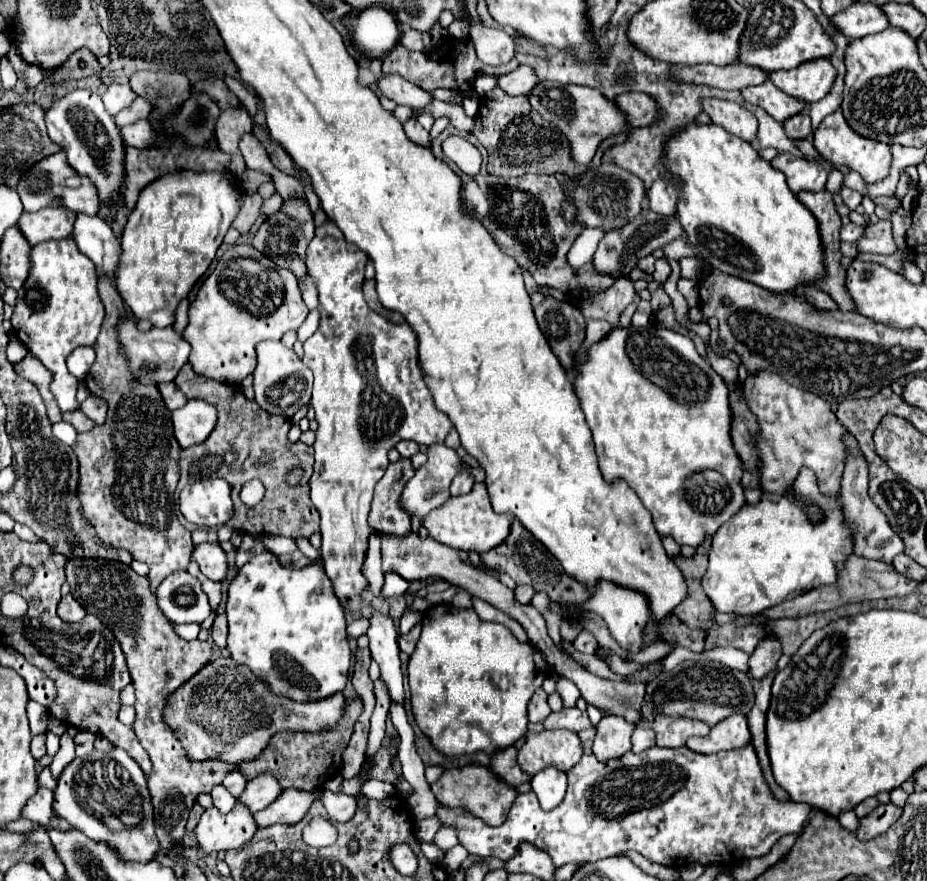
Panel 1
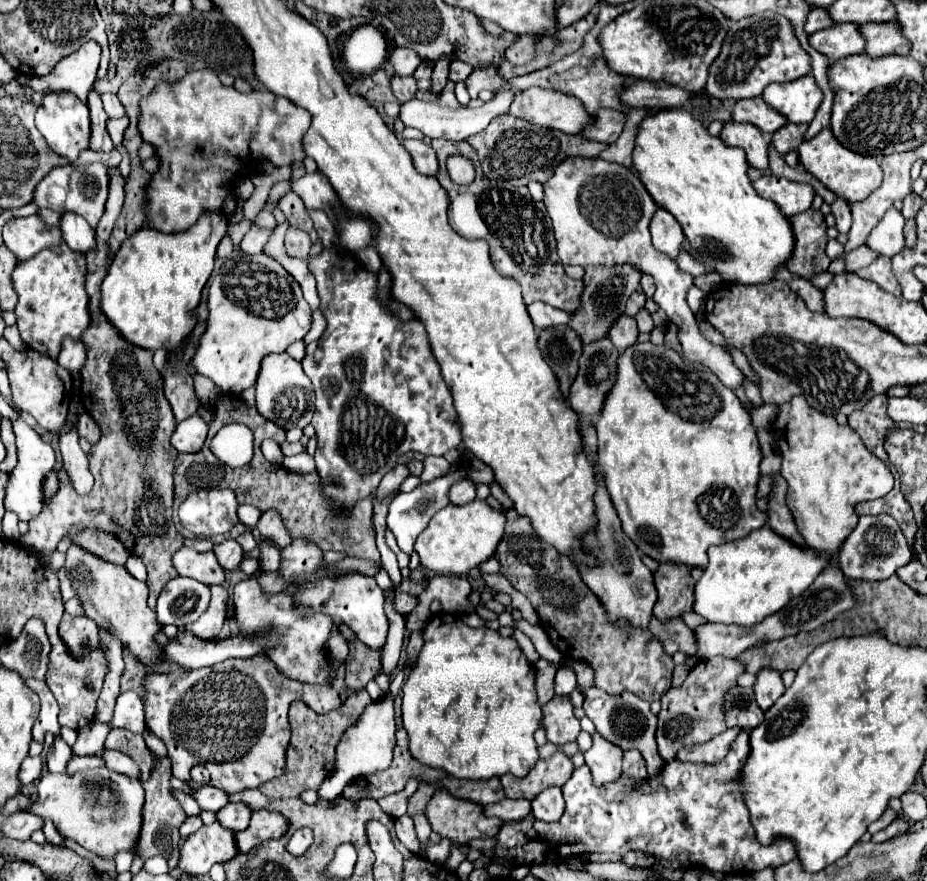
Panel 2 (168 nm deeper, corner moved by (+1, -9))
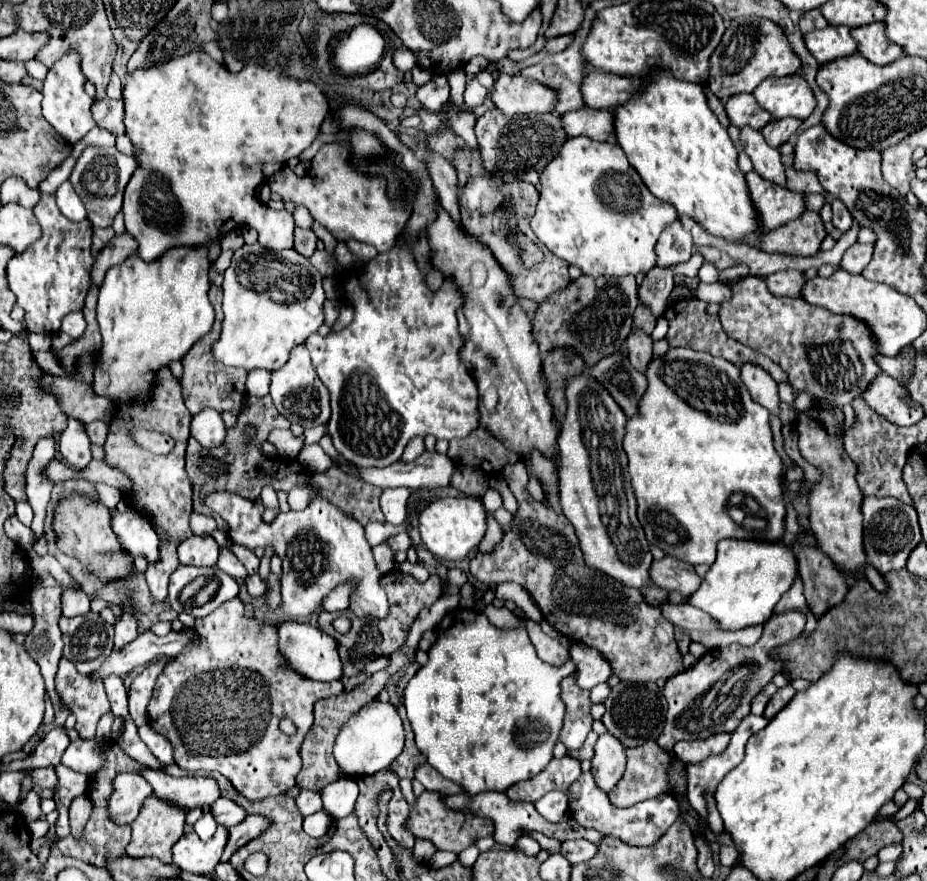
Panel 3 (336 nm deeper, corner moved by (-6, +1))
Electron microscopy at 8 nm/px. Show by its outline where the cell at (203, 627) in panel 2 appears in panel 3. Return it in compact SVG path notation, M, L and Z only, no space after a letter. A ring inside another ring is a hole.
M234 597L232 601L226 601L224 605L220 605L218 609L214 609L210 615L206 617L200 617L196 619L196 631L202 635L202 643L198 647L194 647L192 651L186 649L180 657L176 657L174 661L166 663L164 671L158 675L156 679L156 687L154 687L154 695L148 703L148 717L150 717L150 725L162 733L174 747L174 759L176 759L176 765L180 765L182 769L186 771L220 771L244 797L248 797L250 801L256 801L256 799L264 799L264 797L270 797L270 795L278 795L278 793L284 793L288 791L290 787L296 785L296 775L302 767L300 763L300 755L298 755L298 749L304 741L304 735L306 733L300 733L300 729L310 729L310 705L316 703L318 699L328 699L328 697L334 697L338 693L344 691L344 685L342 681L332 681L332 683L320 683L320 681L312 681L304 675L300 675L298 671L294 671L288 661L282 657L280 649L278 649L278 631L276 629L266 629L266 627L256 627L256 623L252 619L246 619L244 617L244 603ZM280 719L292 719L298 727L298 733L288 737L284 735L280 729L278 729L278 723Z

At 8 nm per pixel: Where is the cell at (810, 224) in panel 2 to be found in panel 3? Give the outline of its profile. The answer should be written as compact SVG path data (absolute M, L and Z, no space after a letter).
M806 211L798 219L768 231L760 237L760 249L768 253L784 255L814 255L826 237L826 229L820 213Z

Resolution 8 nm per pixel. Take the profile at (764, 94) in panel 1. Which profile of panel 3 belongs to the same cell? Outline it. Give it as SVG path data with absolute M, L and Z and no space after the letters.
M752 93L730 97L726 101L726 113L728 113L728 119L732 125L736 125L736 127L750 125L758 131L764 129L764 125L768 125L772 121L772 115L764 113L764 109L760 109L760 105L756 105L756 99L752 97Z

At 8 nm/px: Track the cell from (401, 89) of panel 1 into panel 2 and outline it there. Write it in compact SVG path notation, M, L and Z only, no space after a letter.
M447 83L447 87L443 89L443 93L437 101L411 99L411 101L401 103L399 119L405 123L405 127L419 129L427 137L443 137L447 141L465 141L467 137L481 133L493 117L507 113L511 101L513 101L513 91L505 91L505 93L495 95L487 103L483 103L481 99L475 99L475 101L469 101L469 105L459 105L459 101L455 99L453 87L449 87L449 83Z

